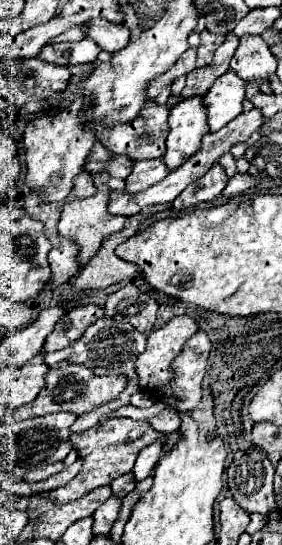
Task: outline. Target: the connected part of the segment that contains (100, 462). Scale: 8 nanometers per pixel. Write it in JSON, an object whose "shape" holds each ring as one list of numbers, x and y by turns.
{"shape":[[110,419,108,423,104,423,100,427,92,427,84,433,72,433,70,445,82,459,82,469,70,483,66,483,54,491,46,491,42,495,46,495,56,505,64,505,68,501,80,499,82,495,90,493,96,487,112,483,120,475,126,475,128,471,132,471,138,453,146,445,150,445,156,437,158,435,156,435,156,431,152,431,152,427,148,427,148,421,134,421,134,419]]}

